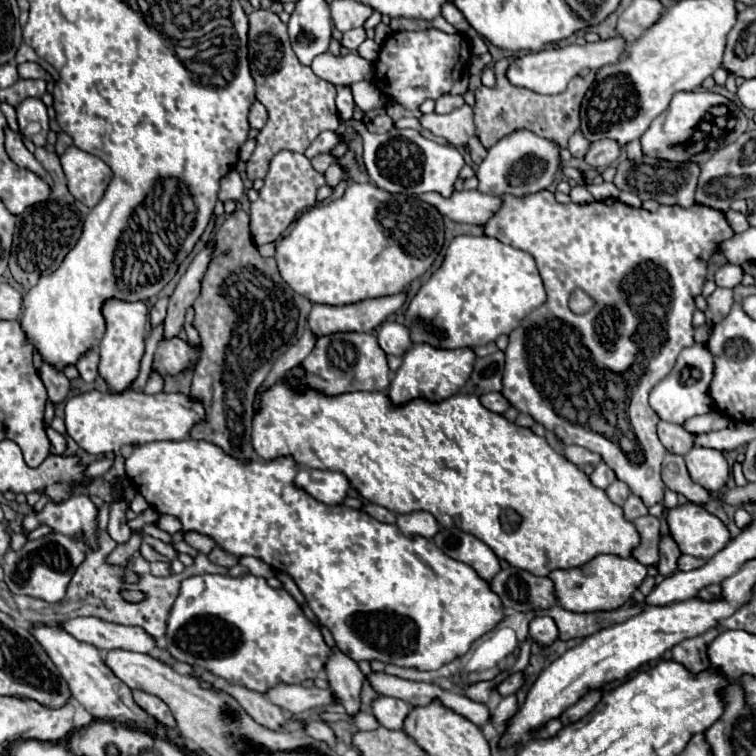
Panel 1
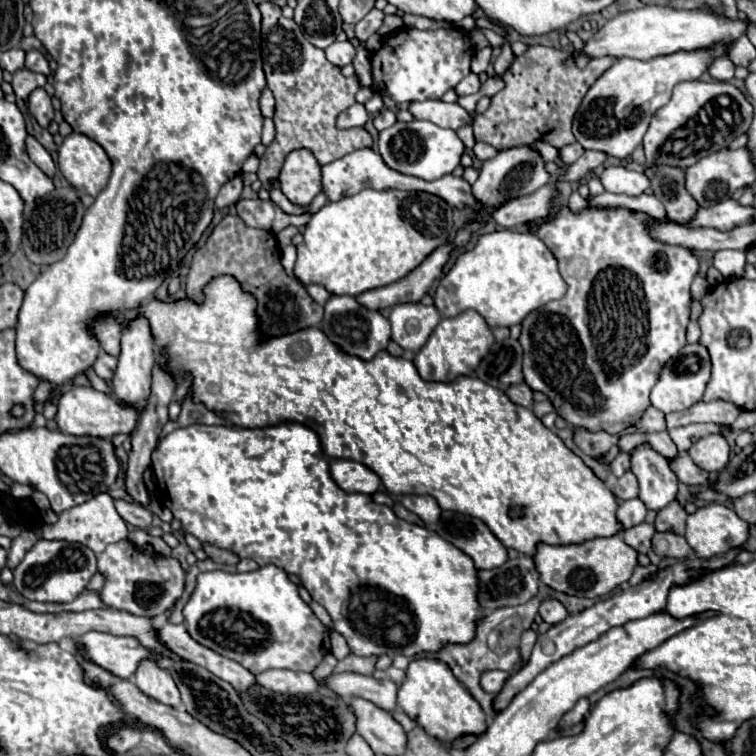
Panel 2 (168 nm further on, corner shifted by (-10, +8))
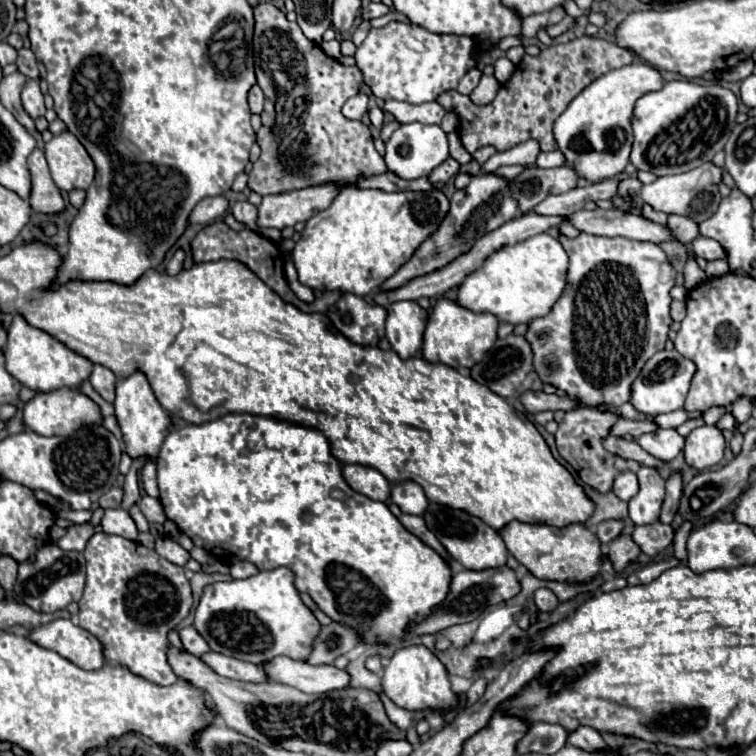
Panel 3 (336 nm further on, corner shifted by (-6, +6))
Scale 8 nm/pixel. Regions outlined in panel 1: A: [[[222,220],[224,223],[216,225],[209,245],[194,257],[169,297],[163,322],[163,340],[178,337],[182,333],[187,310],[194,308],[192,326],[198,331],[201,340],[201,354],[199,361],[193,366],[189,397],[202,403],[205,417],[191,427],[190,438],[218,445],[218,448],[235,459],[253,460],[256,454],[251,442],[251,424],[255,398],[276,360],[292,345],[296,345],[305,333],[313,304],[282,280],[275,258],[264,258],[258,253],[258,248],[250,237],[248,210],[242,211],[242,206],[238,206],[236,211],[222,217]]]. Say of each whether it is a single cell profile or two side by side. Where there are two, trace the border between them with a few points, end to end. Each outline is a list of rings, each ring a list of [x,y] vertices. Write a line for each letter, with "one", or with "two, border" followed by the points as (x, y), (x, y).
A: two, border (209, 243), (210, 260), (200, 279), (199, 293), (193, 301), (193, 307)

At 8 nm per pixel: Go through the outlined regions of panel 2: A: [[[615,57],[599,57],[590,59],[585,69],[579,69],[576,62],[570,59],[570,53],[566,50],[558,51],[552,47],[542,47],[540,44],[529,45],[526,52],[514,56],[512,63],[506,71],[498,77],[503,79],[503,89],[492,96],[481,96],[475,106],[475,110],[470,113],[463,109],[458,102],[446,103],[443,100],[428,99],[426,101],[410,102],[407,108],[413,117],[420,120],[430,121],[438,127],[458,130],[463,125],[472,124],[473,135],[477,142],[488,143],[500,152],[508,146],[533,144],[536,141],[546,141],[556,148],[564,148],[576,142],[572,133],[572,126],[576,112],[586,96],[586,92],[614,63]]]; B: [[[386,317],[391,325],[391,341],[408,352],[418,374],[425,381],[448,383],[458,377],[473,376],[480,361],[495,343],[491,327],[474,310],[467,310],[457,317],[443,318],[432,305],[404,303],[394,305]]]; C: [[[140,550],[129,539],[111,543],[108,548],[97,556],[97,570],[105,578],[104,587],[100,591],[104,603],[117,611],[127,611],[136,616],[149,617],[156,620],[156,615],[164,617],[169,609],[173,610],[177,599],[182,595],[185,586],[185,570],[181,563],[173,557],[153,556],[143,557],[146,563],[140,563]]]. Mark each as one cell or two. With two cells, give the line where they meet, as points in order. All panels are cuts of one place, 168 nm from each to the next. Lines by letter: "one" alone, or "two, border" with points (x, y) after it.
A: two, border (491, 98), (487, 107), (472, 121), (472, 124)
B: two, border (442, 317), (425, 342), (410, 355)
C: one

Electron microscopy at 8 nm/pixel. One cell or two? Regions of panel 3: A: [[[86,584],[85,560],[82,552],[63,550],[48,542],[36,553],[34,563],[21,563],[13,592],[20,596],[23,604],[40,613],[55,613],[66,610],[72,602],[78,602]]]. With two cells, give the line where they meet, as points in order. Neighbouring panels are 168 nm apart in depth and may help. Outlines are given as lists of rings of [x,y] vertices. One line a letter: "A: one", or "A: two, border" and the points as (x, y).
A: one

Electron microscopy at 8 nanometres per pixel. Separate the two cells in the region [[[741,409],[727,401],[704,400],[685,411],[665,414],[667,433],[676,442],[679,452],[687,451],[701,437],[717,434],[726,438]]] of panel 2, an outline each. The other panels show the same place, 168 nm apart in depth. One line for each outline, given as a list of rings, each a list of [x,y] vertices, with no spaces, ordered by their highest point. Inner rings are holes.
[[[704,400],[701,403],[692,405],[692,408],[685,411],[665,414],[667,427],[673,429],[696,423],[718,423],[732,425],[740,415],[741,409],[727,401]]]
[[[696,423],[669,429],[667,430],[667,433],[670,434],[672,441],[676,442],[679,452],[688,452],[688,449],[692,447],[693,443],[696,443],[701,437],[717,434],[726,438],[726,436],[728,436],[729,433],[733,433],[733,431],[730,429],[729,425],[718,423]]]

